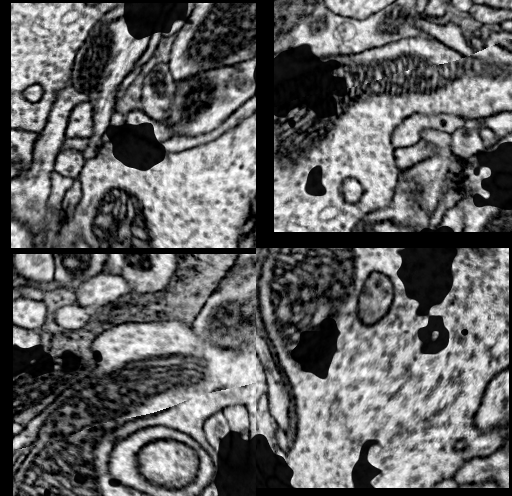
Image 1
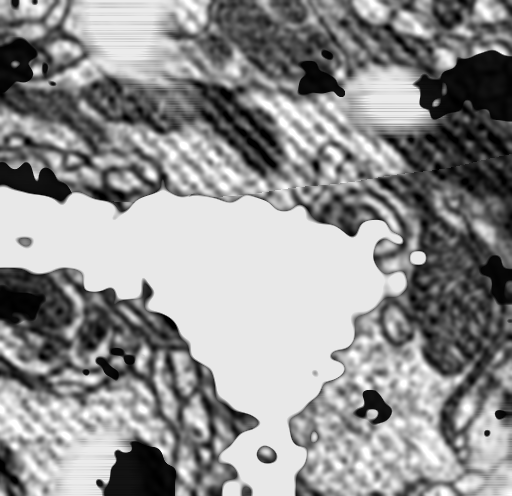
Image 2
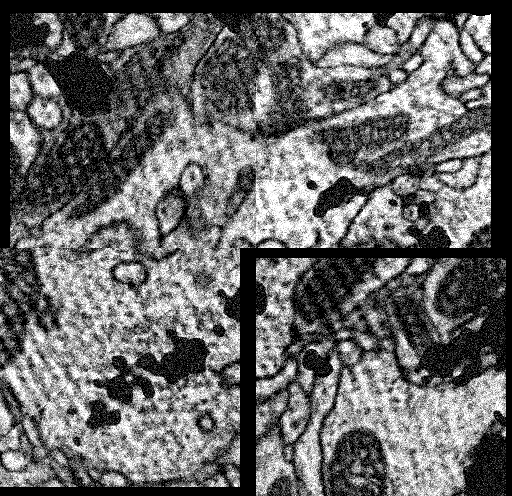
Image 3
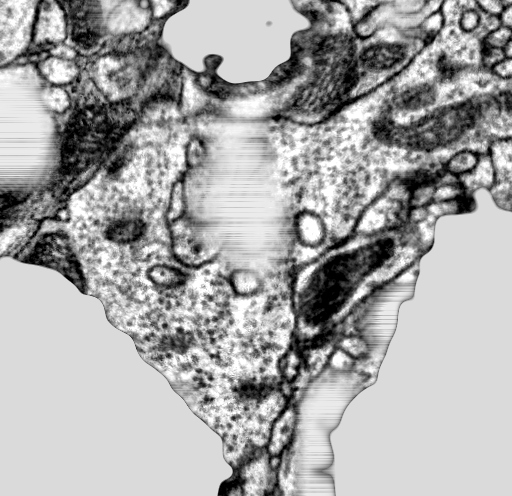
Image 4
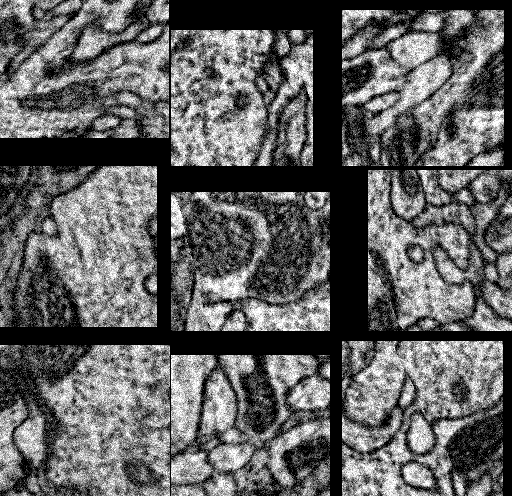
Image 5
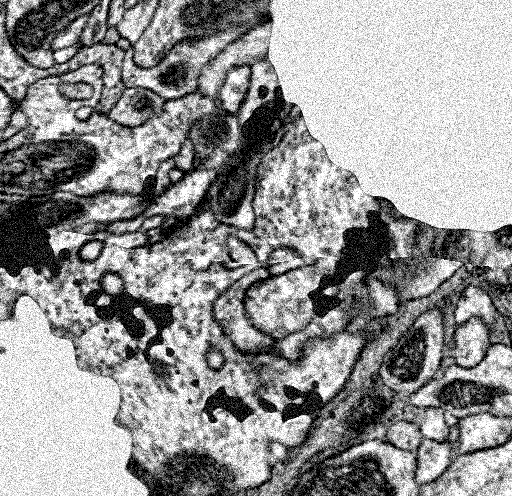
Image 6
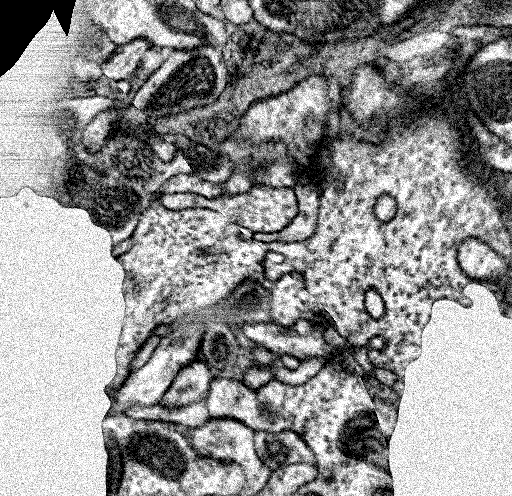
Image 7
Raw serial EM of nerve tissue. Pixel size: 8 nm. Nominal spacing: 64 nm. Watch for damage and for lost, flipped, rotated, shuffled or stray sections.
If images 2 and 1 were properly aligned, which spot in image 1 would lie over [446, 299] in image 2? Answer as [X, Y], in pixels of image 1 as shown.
[322, 276]

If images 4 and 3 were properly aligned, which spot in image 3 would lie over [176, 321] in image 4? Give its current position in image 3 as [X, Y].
[135, 317]

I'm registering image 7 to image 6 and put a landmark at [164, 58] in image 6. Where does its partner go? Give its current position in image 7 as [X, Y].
[219, 459]

